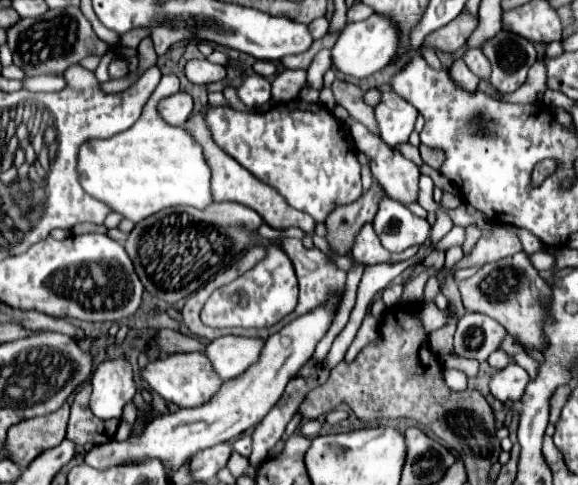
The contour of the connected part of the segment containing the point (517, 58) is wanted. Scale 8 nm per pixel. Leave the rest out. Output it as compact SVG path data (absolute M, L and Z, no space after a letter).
M503 29L483 45L483 53L493 65L491 83L503 93L513 93L523 85L529 67L537 61L531 41Z

